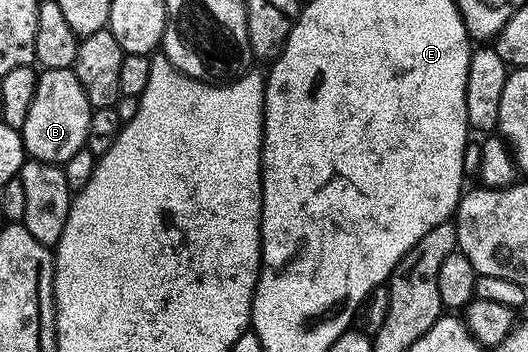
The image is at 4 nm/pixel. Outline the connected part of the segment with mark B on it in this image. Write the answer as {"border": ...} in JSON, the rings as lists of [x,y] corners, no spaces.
{"border":[[[42,69],[37,76],[35,100],[23,124],[20,135],[26,155],[40,162],[64,164],[86,149],[94,107],[90,106],[83,84],[76,73],[68,70]]]}

